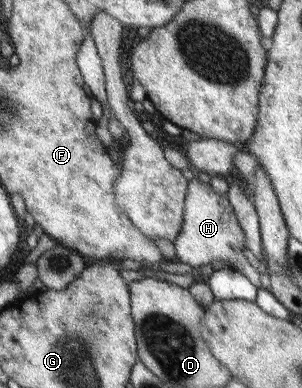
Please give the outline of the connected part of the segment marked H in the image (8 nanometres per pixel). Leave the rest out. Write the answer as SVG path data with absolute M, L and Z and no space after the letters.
M194 178L187 190L185 205L182 232L173 242L176 261L199 268L214 260L228 260L236 271L247 275L256 287L260 287L260 273L250 265L244 255L244 248L247 247L247 235L239 224L238 215L235 213L229 198L217 194L209 183Z

